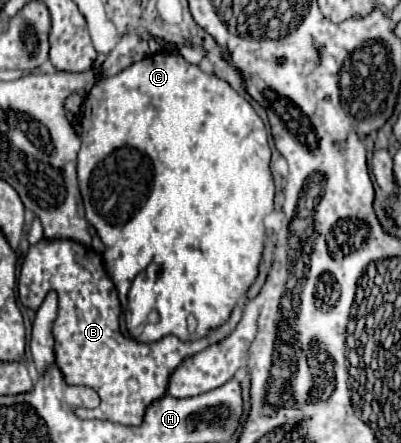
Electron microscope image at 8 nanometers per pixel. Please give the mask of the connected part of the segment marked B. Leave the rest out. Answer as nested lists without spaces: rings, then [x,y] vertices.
[[[42,239],[38,245],[32,245],[28,255],[24,257],[22,271],[17,279],[17,289],[18,298],[22,301],[22,305],[30,305],[30,307],[42,305],[48,291],[55,291],[59,296],[57,317],[52,325],[52,335],[56,341],[56,347],[54,347],[56,365],[60,367],[68,385],[86,385],[86,387],[92,387],[100,395],[100,405],[96,409],[76,407],[74,413],[80,419],[104,419],[104,421],[114,421],[114,423],[130,425],[130,427],[142,425],[146,407],[166,395],[172,371],[186,357],[194,357],[196,353],[208,349],[210,345],[224,341],[236,329],[236,325],[242,317],[242,305],[236,305],[230,319],[222,327],[218,327],[214,333],[210,333],[210,337],[204,337],[202,341],[182,343],[176,337],[164,337],[162,341],[150,343],[150,345],[136,343],[134,339],[124,337],[120,333],[120,311],[122,309],[120,309],[118,295],[114,291],[114,285],[112,285],[110,277],[106,275],[100,253],[94,253],[92,247],[84,247],[84,245],[70,241],[70,239],[60,239],[60,241],[58,239],[56,241]]]

